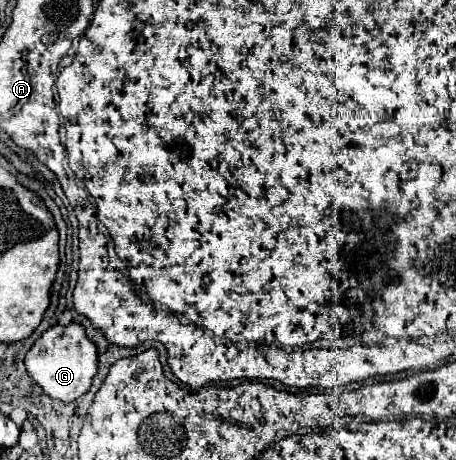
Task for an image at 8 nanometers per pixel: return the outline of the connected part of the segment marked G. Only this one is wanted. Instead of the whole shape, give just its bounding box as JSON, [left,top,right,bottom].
[24,322,98,402]

